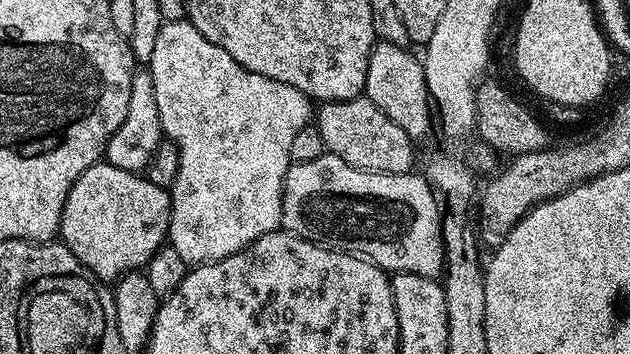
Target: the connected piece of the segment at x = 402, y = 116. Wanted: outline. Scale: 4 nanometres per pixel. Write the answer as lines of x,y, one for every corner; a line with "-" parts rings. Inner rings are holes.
380,41
368,57
364,93
389,119
398,123
398,127
402,127
402,131
406,131
409,137
419,139
428,129
430,98
421,58
408,51
403,45

